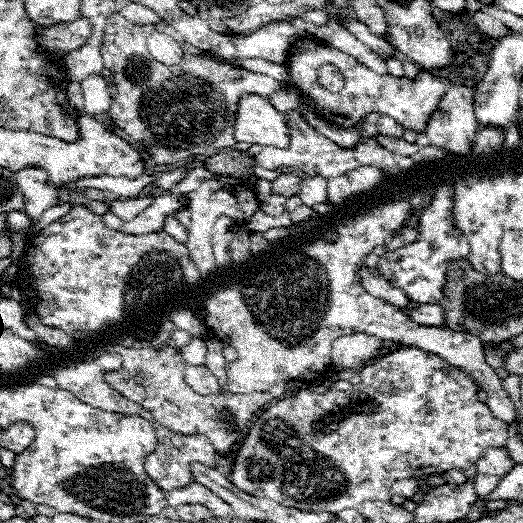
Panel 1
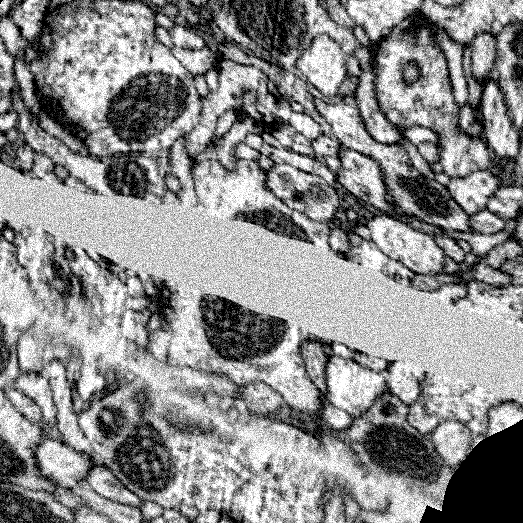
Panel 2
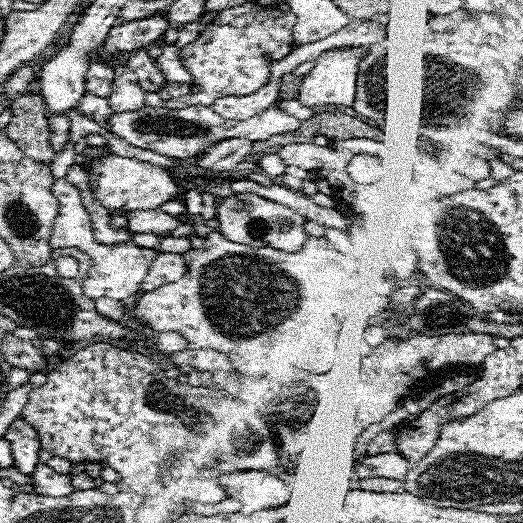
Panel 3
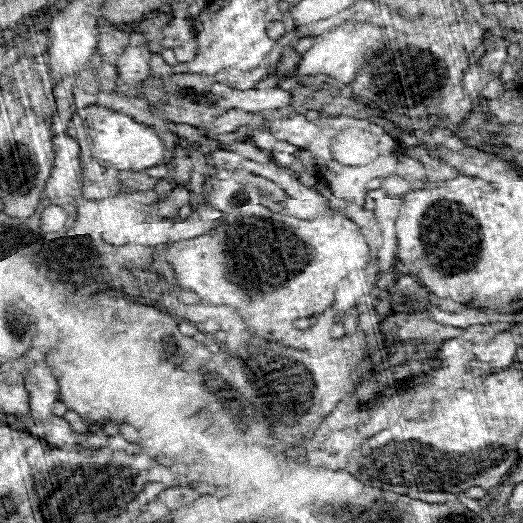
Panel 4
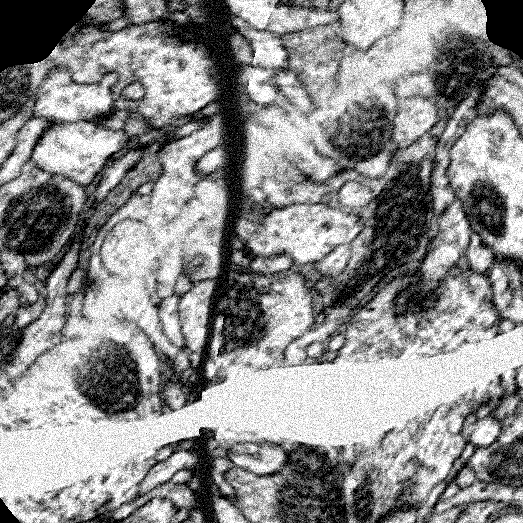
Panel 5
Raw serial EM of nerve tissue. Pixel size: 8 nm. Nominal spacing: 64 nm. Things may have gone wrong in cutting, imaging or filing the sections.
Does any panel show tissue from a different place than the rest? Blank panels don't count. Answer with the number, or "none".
none

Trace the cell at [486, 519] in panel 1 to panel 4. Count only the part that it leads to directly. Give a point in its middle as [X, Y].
[18, 481]

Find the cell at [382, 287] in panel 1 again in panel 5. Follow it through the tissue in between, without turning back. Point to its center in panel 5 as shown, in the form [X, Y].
[259, 266]

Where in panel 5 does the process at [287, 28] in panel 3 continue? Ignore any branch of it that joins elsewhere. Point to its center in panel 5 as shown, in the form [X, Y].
[183, 74]

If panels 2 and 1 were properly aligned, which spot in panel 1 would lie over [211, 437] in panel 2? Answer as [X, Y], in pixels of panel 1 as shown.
[357, 421]

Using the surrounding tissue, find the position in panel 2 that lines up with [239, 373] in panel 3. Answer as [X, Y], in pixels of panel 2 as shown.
[196, 370]

